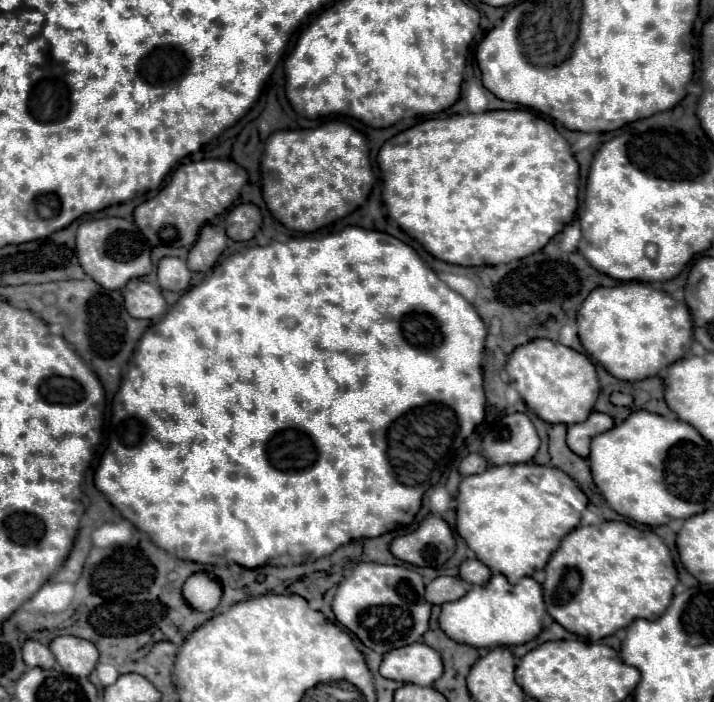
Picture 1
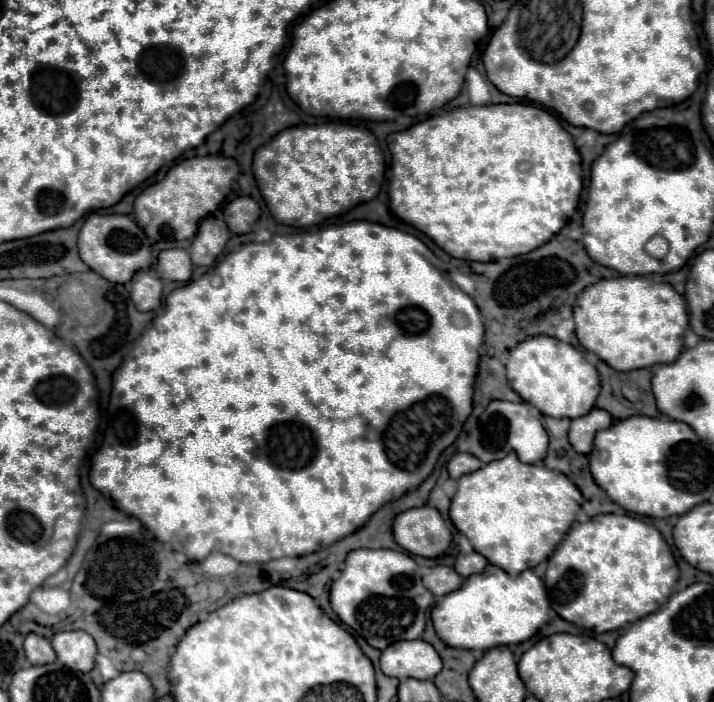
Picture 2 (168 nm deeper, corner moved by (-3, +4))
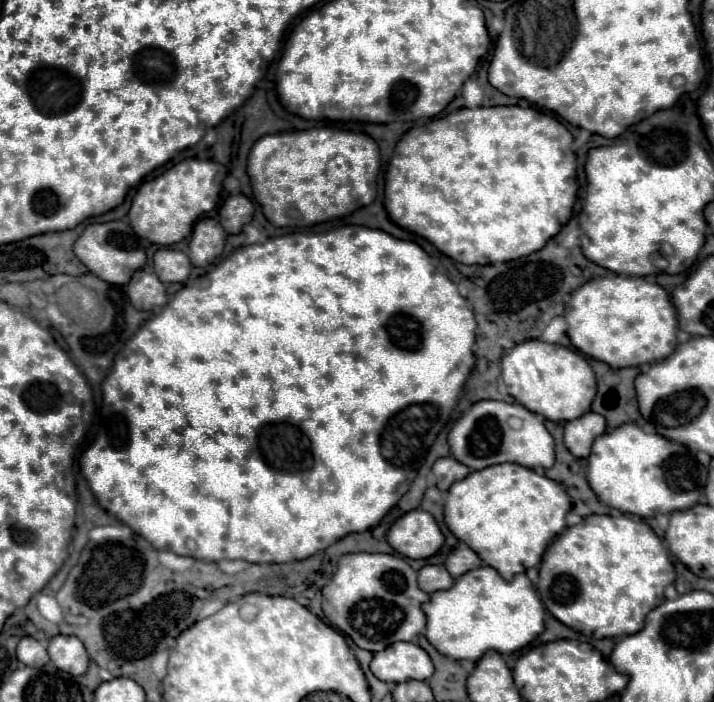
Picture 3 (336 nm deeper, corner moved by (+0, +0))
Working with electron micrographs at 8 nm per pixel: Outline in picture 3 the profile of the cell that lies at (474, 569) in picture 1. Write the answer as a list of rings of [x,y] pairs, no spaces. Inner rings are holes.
[[[456,548],[446,558],[446,570],[448,570],[448,574],[452,574],[452,578],[460,578],[468,570],[476,570],[480,566],[482,566],[482,562],[480,562],[478,554],[472,552],[470,548]]]

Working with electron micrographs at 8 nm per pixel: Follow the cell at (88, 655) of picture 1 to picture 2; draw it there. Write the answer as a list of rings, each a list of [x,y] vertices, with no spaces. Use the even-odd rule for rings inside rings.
[[[81,630],[57,632],[51,638],[57,660],[63,662],[73,672],[89,672],[95,666],[95,640]]]

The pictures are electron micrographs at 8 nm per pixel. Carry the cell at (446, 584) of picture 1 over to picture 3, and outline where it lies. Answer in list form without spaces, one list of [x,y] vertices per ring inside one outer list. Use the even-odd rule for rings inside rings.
[[[424,566],[418,572],[418,586],[426,594],[434,594],[436,590],[448,590],[452,586],[454,578],[448,574],[444,566]]]

